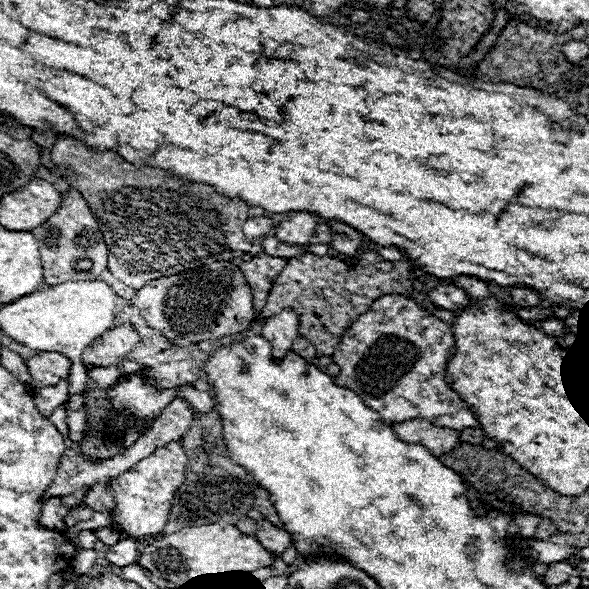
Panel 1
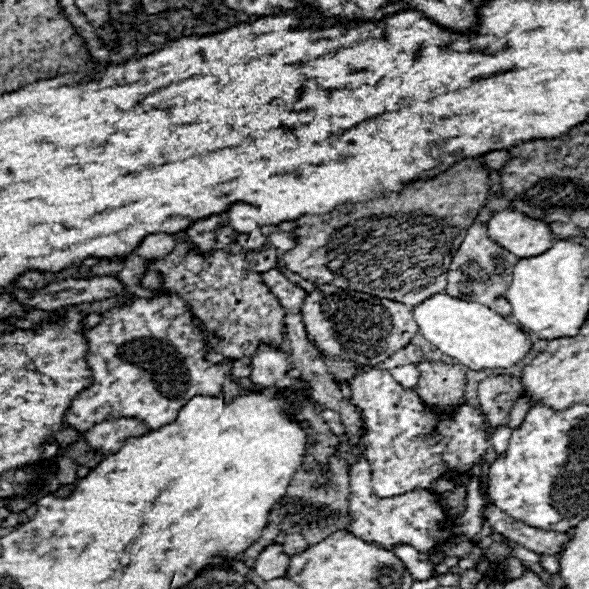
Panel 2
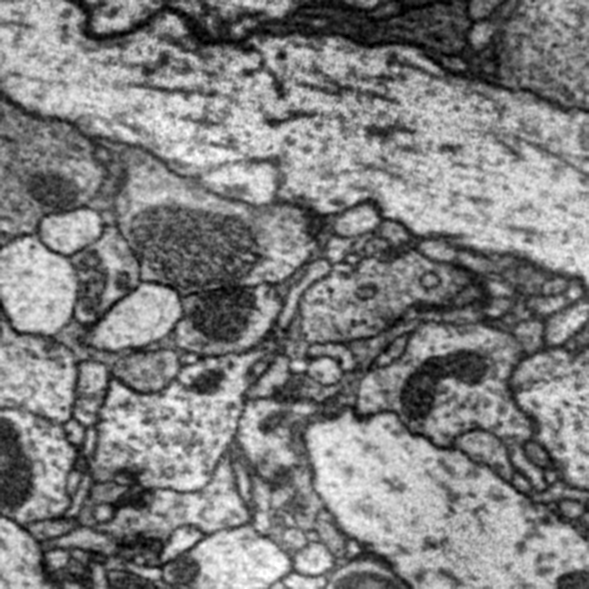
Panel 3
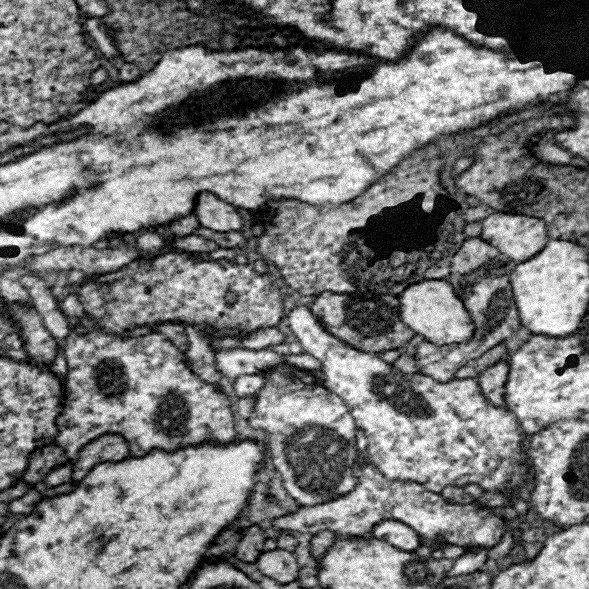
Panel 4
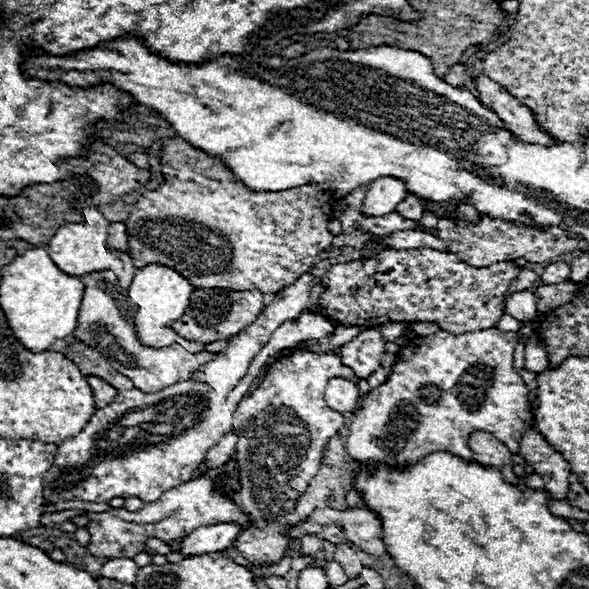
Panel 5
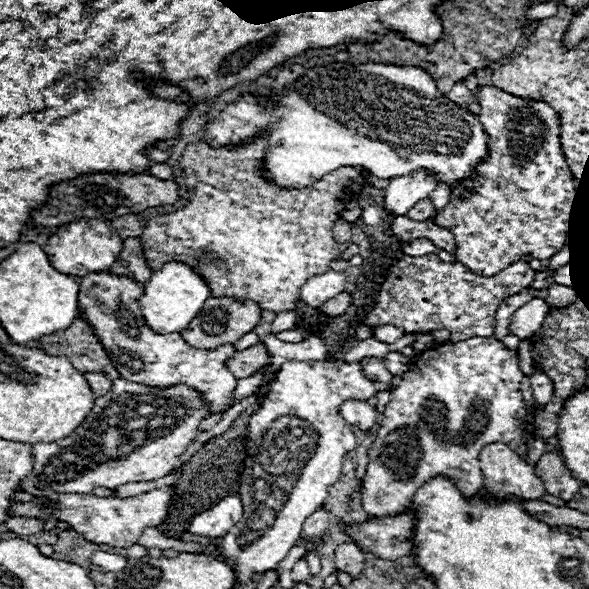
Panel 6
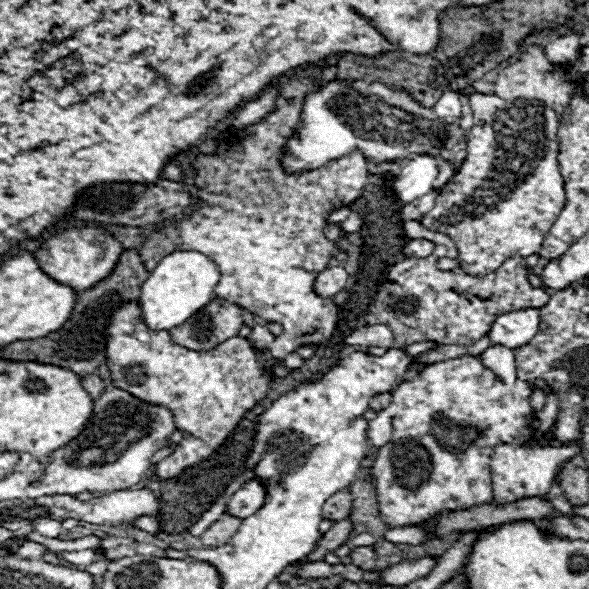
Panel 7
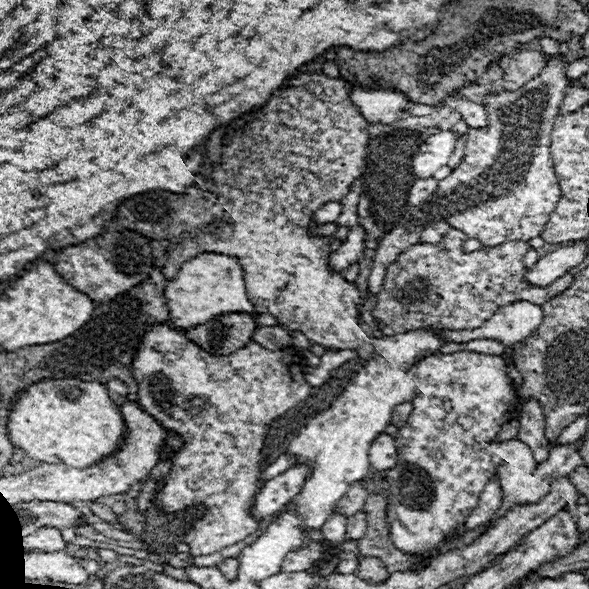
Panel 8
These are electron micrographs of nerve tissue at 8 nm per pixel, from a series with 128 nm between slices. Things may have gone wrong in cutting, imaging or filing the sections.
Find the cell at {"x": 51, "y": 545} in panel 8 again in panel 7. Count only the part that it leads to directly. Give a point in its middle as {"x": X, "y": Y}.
{"x": 50, "y": 529}

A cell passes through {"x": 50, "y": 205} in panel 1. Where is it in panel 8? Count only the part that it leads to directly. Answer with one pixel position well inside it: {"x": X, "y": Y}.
{"x": 104, "y": 268}

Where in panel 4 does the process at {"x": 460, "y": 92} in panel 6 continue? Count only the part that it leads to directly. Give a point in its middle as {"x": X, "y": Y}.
{"x": 129, "y": 73}

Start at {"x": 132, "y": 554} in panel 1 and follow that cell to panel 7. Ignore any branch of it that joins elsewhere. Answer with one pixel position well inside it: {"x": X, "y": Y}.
{"x": 250, "y": 498}

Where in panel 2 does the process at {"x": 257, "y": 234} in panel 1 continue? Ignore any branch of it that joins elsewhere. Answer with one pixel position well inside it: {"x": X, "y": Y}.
{"x": 283, "y": 240}

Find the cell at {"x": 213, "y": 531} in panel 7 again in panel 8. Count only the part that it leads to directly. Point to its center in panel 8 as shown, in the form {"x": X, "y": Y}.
{"x": 221, "y": 407}

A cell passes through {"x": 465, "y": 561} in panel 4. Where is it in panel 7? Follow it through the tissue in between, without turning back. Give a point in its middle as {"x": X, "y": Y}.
{"x": 78, "y": 559}

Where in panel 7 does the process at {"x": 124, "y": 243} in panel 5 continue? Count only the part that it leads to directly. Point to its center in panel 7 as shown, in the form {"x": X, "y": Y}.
{"x": 81, "y": 346}

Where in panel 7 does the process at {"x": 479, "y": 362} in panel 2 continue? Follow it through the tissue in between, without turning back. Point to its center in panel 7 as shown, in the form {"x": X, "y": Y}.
{"x": 183, "y": 283}

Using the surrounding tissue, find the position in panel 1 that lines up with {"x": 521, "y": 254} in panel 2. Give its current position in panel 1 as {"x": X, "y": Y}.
{"x": 30, "y": 232}

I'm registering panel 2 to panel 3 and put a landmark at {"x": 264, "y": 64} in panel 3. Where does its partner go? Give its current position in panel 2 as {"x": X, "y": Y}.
{"x": 322, "y": 72}

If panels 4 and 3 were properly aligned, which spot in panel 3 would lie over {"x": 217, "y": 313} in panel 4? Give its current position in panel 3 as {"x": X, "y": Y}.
{"x": 371, "y": 313}

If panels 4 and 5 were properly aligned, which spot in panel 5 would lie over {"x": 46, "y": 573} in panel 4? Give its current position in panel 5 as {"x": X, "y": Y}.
{"x": 537, "y": 565}

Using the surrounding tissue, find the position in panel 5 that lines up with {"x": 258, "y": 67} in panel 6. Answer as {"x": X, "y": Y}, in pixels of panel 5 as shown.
{"x": 253, "y": 59}

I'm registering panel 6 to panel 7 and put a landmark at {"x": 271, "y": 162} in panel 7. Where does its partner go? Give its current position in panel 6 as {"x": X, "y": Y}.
{"x": 280, "y": 159}

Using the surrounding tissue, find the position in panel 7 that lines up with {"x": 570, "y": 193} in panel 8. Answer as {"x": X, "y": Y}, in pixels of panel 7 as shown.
{"x": 570, "y": 205}

